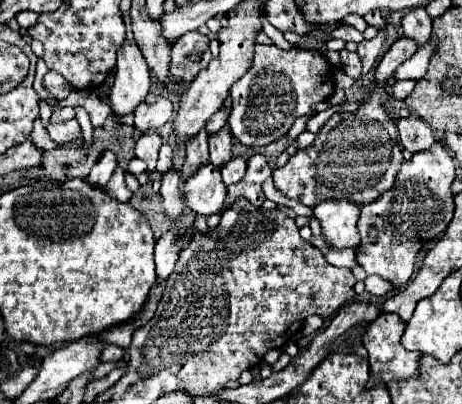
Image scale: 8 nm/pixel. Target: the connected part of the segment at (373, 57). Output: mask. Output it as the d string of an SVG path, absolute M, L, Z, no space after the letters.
M380 30L376 38L364 40L364 42L358 44L358 56L360 56L360 62L362 62L362 76L366 76L372 70L372 66L376 64L378 54L380 54L382 44L384 44L384 34L386 32Z

